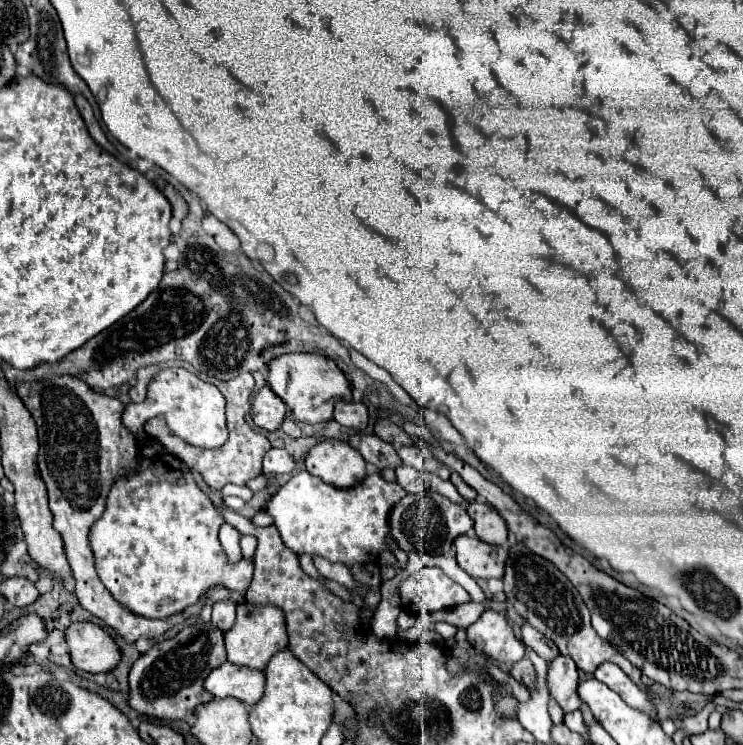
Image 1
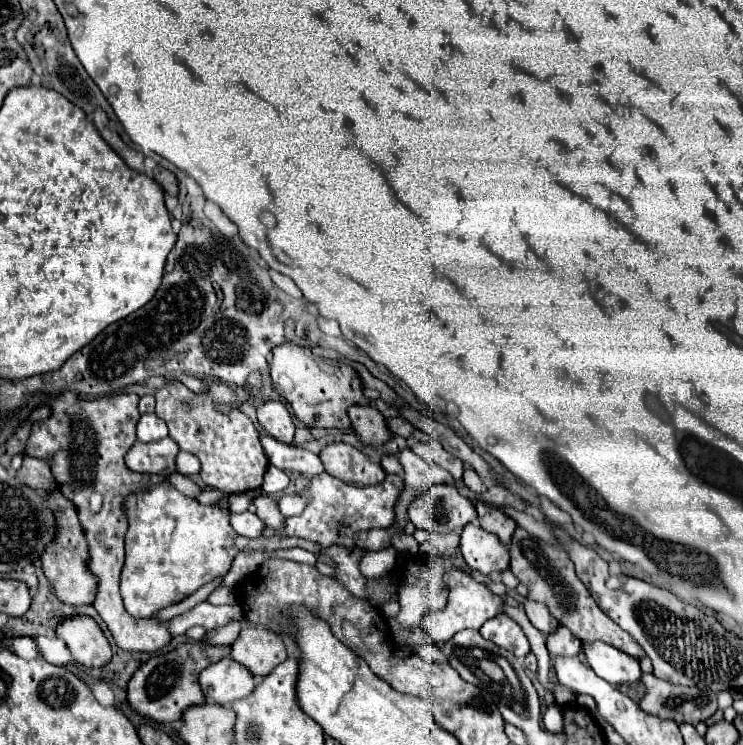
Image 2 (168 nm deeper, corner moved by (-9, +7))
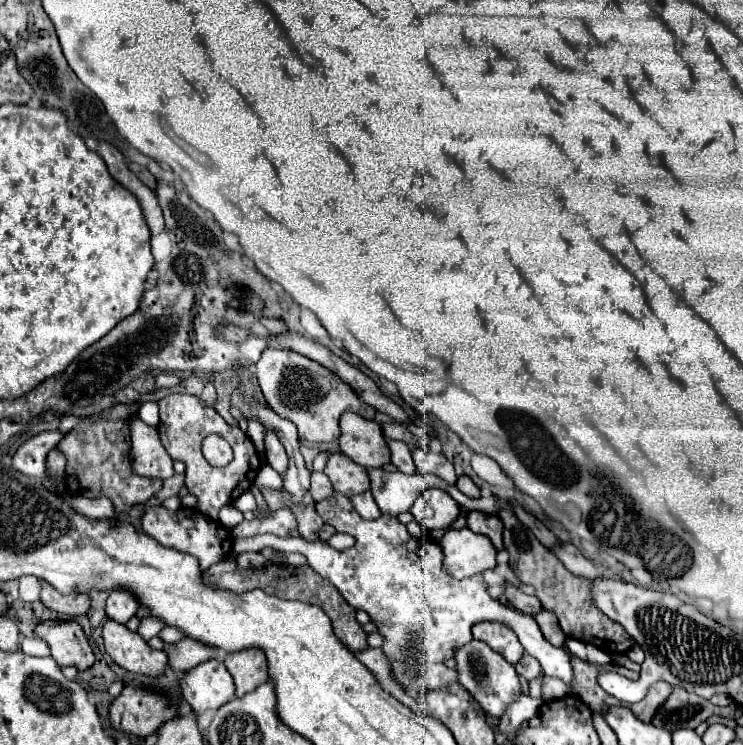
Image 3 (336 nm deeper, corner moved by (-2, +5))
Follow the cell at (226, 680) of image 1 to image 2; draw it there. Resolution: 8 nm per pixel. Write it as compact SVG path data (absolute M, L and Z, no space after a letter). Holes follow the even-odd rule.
M223 657L199 675L199 685L209 703L231 707L233 701L247 697L255 689L255 679L243 665Z

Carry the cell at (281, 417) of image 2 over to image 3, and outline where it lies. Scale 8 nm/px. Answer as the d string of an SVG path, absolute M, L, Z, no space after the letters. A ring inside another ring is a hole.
M264 429L264 447L266 447L266 459L270 467L274 467L280 475L288 469L288 455L284 445L280 445L280 439L270 429Z

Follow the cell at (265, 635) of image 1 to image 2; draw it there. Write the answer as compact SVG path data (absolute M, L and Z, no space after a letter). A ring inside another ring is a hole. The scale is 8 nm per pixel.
M243 627L237 643L231 647L231 659L261 679L287 659L287 649L281 635L265 627Z

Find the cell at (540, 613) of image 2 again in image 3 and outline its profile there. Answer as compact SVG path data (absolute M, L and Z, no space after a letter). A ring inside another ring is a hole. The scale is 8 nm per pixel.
M506 585L506 597L508 597L508 601L510 601L510 605L514 607L514 609L518 609L518 611L522 611L522 613L526 613L526 615L536 615L536 613L540 613L540 609L542 609L542 605L540 605L540 601L536 599L536 597L530 597L530 595L524 595L518 587L514 587L514 585Z

